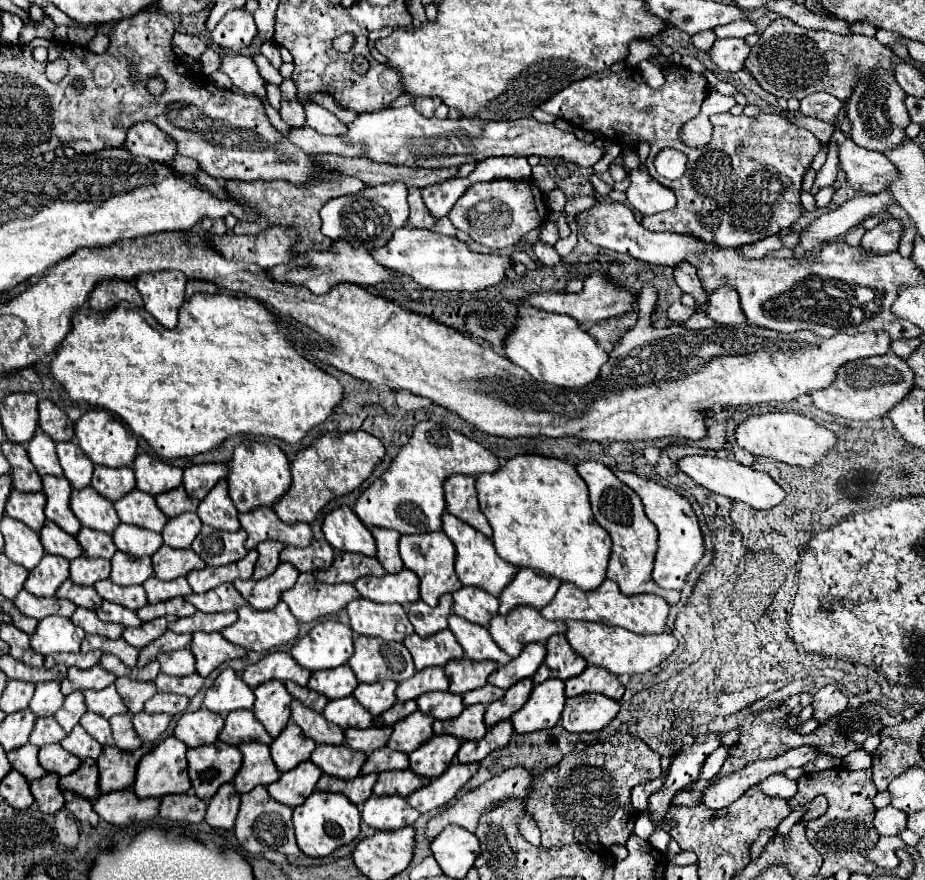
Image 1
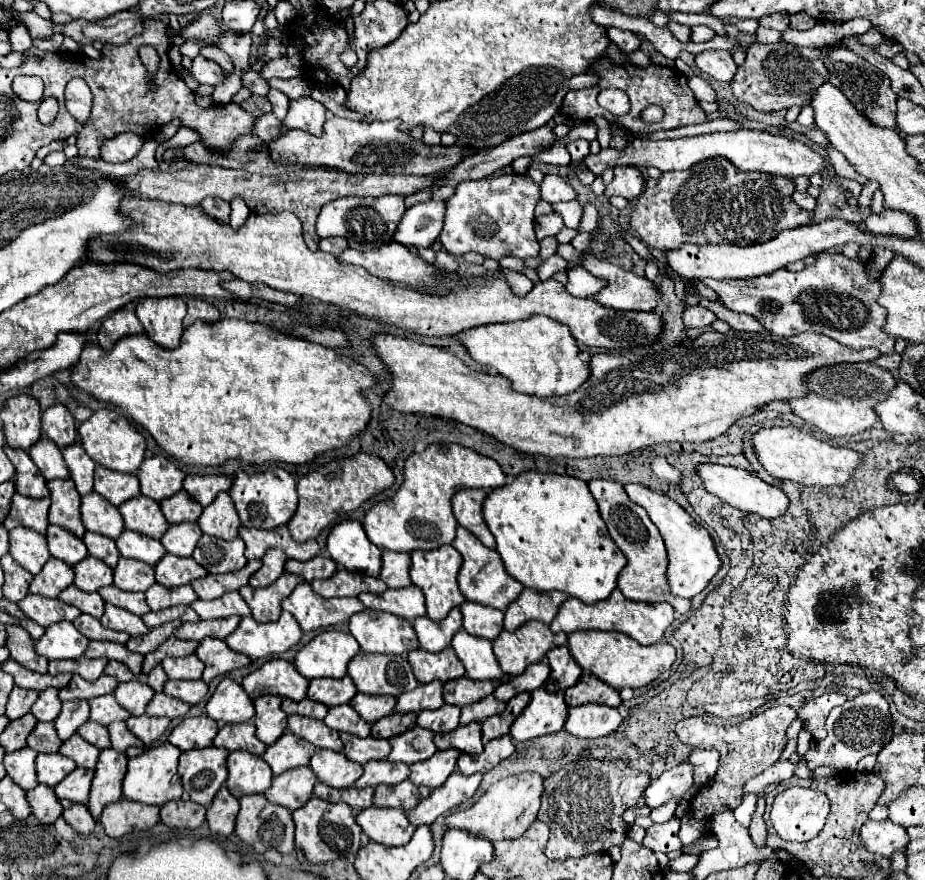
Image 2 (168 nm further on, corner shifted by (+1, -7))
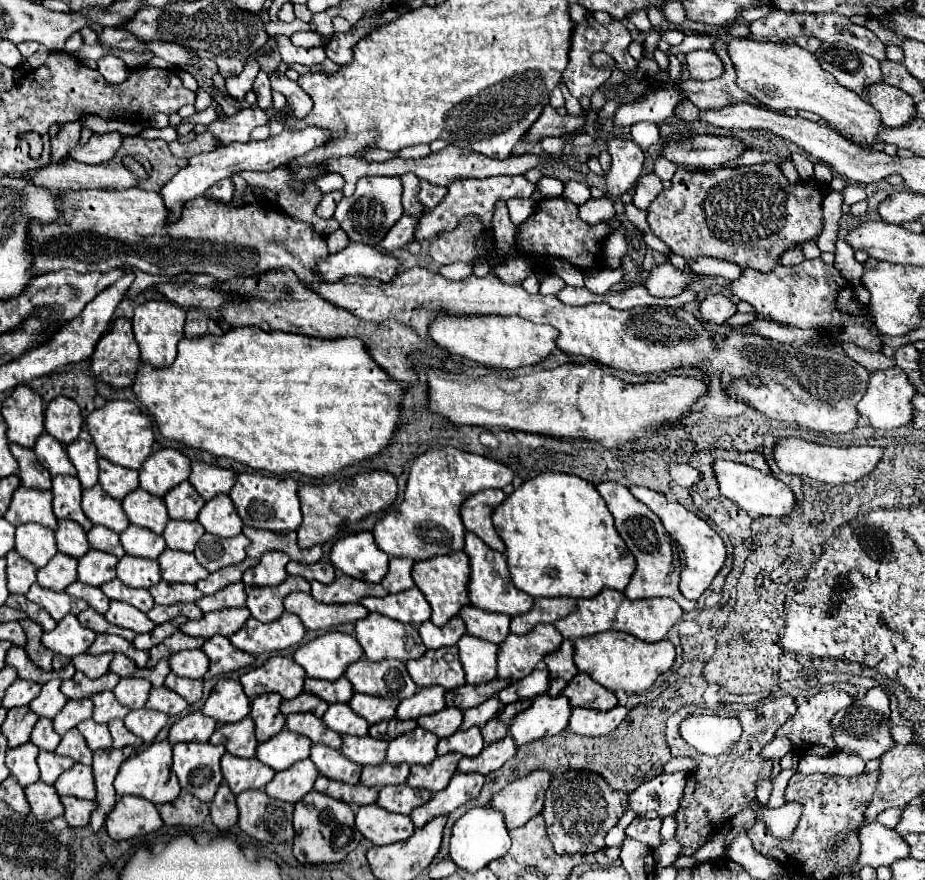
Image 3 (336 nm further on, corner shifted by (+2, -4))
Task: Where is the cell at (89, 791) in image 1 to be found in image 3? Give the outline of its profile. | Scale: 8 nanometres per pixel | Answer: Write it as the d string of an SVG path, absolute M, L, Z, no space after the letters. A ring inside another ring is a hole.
M74 763L68 771L64 771L58 777L58 781L54 783L54 787L60 797L72 795L78 799L88 799L88 801L94 801L94 797L96 797L92 767L80 765L80 763Z

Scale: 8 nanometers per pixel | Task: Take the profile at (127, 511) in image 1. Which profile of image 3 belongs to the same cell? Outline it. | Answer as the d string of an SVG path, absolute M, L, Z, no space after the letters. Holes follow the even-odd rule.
M136 489L136 491L128 493L122 499L122 507L132 525L146 527L154 533L162 533L168 523L168 513L166 513L164 501L160 497L146 493L144 489Z

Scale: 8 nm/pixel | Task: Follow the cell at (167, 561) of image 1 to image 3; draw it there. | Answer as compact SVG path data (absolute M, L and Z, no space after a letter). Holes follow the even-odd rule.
M166 549L158 557L158 563L160 563L160 575L168 583L196 583L198 579L208 575L208 571L196 561L196 557L184 551Z

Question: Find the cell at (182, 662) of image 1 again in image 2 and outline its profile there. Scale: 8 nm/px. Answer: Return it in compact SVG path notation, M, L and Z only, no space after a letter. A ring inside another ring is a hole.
M195 654L183 658L165 658L161 666L171 680L197 680L203 674L203 662Z

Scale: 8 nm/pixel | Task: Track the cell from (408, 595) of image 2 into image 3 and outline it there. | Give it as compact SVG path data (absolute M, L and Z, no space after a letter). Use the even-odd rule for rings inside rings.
M412 587L398 595L362 597L360 605L364 605L368 611L382 613L386 617L392 617L392 619L398 619L398 621L410 623L410 625L420 625L420 623L428 621L430 611L432 611L424 593L418 587Z

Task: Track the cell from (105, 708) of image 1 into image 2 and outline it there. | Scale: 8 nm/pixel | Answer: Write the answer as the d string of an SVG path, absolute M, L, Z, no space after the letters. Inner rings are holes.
M113 694L91 698L89 706L91 706L91 720L99 722L103 726L109 726L115 720L127 720L131 716L125 708L121 708L117 704L117 700L115 700Z

